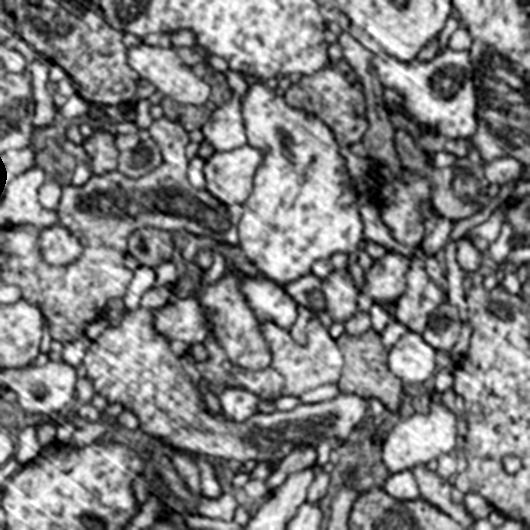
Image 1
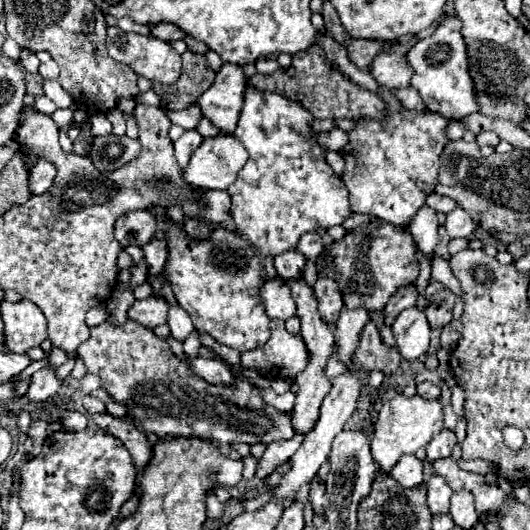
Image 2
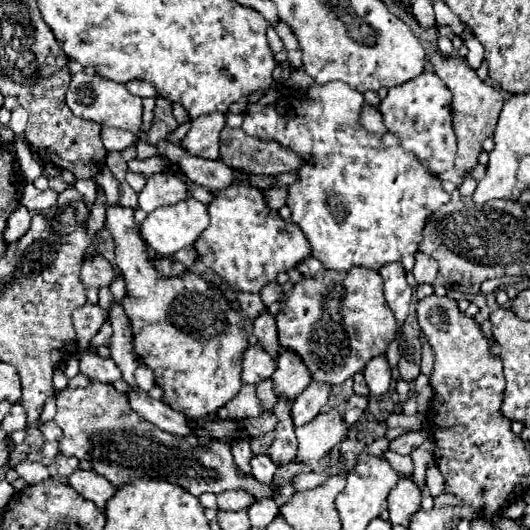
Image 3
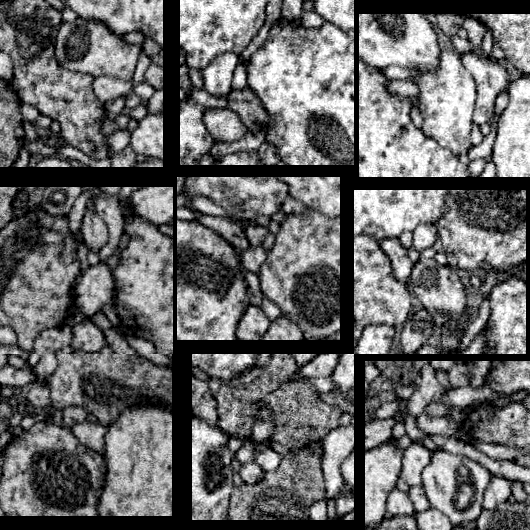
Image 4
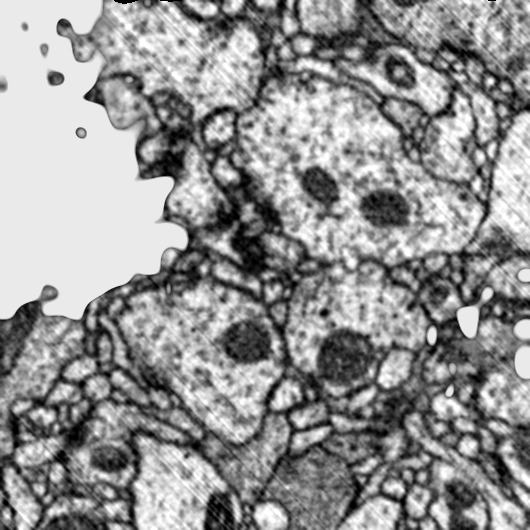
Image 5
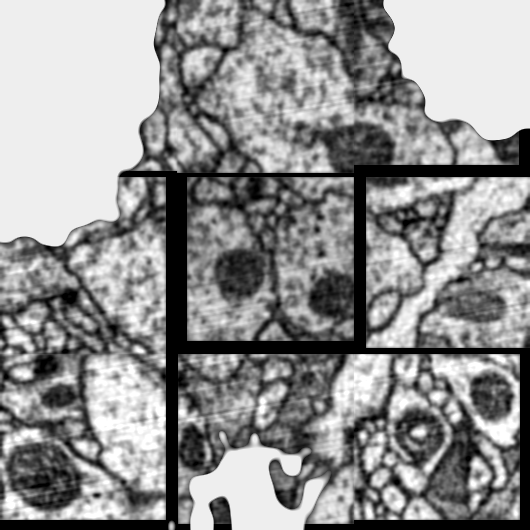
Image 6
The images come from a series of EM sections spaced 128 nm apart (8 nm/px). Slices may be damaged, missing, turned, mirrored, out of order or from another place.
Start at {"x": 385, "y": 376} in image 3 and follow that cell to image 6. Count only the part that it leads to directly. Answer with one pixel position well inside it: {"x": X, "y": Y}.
{"x": 382, "y": 309}

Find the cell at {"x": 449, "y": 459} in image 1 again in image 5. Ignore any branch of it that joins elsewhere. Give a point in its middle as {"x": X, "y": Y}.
{"x": 418, "y": 499}

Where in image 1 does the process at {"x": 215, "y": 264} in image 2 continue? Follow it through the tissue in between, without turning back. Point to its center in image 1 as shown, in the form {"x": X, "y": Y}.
{"x": 237, "y": 329}

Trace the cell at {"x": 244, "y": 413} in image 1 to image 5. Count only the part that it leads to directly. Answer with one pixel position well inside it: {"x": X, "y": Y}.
{"x": 120, "y": 378}

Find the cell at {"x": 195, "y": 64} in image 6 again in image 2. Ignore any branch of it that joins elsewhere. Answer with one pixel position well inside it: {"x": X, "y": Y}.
{"x": 222, "y": 105}

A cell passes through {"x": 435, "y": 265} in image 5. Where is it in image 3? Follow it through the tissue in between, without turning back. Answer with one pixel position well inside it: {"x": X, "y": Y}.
{"x": 426, "y": 270}

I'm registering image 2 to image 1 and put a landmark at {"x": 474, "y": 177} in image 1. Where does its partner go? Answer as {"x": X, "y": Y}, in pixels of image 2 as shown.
{"x": 465, "y": 151}

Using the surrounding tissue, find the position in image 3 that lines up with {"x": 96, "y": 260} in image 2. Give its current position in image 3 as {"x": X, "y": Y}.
{"x": 68, "y": 316}

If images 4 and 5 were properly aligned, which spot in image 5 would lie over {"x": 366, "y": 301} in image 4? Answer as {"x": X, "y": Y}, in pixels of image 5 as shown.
{"x": 387, "y": 332}

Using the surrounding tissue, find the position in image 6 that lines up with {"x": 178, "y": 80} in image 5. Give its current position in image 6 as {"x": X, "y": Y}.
{"x": 173, "y": 20}

